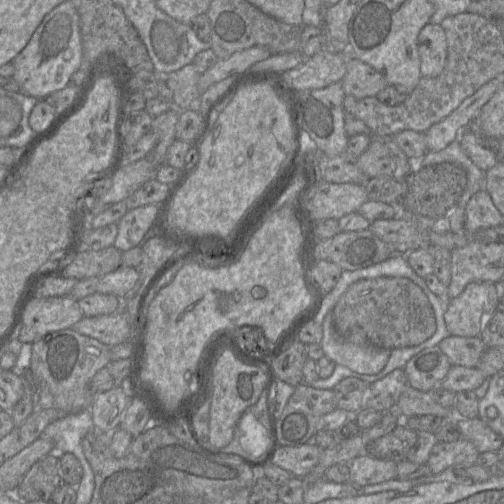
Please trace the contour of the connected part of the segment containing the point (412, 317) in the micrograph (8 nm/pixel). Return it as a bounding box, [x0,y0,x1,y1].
[332,276,436,350]

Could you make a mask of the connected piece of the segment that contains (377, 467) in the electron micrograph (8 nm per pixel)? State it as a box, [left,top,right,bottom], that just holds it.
[348,453,396,487]

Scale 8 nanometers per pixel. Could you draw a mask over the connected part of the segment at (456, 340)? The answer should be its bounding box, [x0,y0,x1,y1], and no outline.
[438,335,487,367]

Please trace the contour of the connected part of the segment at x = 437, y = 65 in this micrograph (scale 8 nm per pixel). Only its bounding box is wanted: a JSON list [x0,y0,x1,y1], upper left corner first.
[418,24,447,77]

